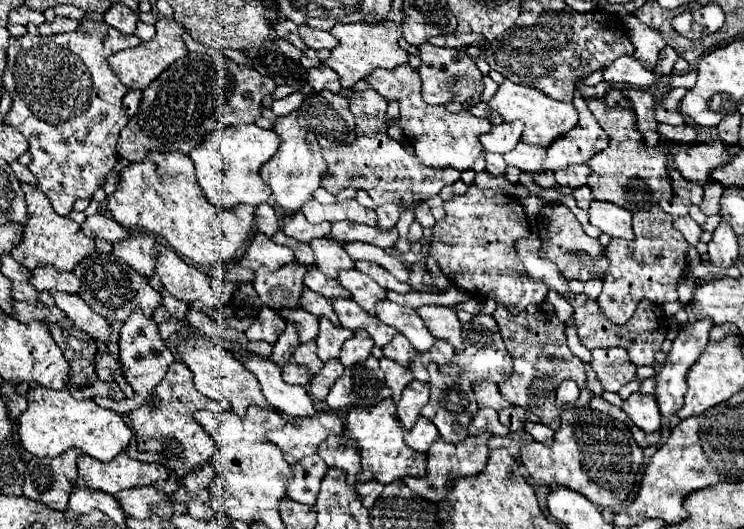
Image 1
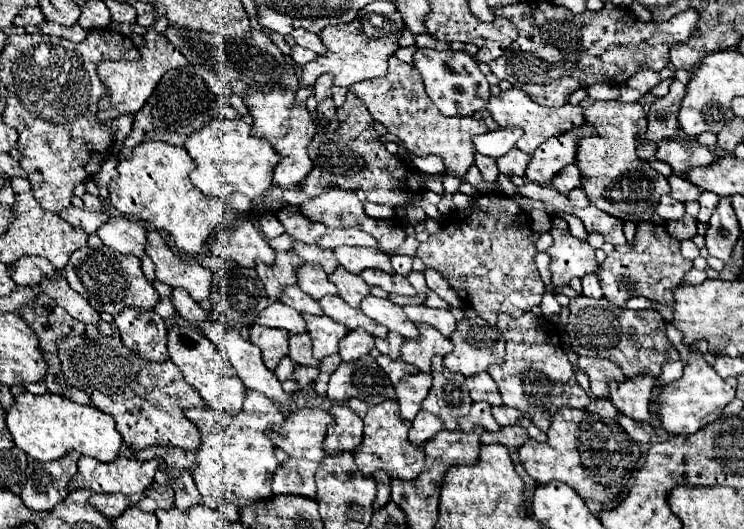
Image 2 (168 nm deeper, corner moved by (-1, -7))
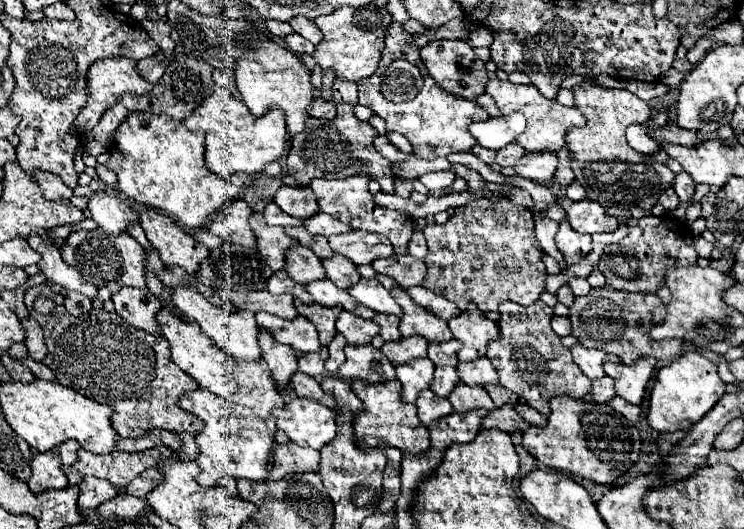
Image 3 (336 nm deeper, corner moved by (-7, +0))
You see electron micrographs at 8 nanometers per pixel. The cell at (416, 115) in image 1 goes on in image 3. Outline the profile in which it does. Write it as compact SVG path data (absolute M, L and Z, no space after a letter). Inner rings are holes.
M385 41L379 71L383 71L385 65L389 65L393 59L405 59L405 61L413 63L415 67L419 67L419 71L425 79L425 85L419 91L419 95L405 103L391 103L387 99L383 99L383 95L379 91L381 73L375 73L373 77L359 81L359 103L369 107L375 115L383 117L387 123L387 131L405 135L413 145L413 153L419 155L421 159L435 159L435 157L447 157L449 153L457 153L457 151L471 151L471 147L475 145L475 139L471 137L467 127L473 121L489 119L487 111L483 107L479 107L477 101L467 101L461 97L451 97L451 93L443 93L443 89L439 89L439 85L435 85L435 81L429 77L427 67L421 63L419 47L413 41Z

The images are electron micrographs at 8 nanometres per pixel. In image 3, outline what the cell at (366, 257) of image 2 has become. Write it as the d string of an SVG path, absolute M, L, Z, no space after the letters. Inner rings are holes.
M362 230L331 235L329 245L335 253L345 255L355 265L369 265L377 257L391 257L393 255L393 247L386 236Z

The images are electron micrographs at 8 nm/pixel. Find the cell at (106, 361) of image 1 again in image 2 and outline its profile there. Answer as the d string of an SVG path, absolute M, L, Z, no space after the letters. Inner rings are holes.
M85 334L75 336L75 338L65 338L57 342L59 348L59 358L61 358L61 370L67 378L67 382L73 388L79 388L87 392L93 400L93 406L99 410L111 414L117 422L117 430L123 436L125 446L131 452L145 450L149 446L175 446L175 448L185 448L197 452L197 446L201 444L201 434L195 428L193 422L189 422L183 414L185 408L207 408L203 398L197 394L197 390L185 382L181 376L181 370L171 362L147 362L129 352L119 336L99 336L97 340L89 340Z

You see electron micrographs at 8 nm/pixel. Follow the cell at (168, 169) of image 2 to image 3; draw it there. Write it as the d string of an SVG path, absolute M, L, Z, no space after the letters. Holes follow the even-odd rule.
M129 113L127 119L115 131L115 143L109 149L107 167L117 175L119 189L127 197L135 199L141 205L147 205L147 207L153 207L153 209L159 209L159 211L171 215L173 219L177 219L185 227L199 229L199 227L207 225L213 211L217 211L225 201L235 199L241 191L229 179L223 179L215 173L209 173L209 169L205 165L205 157L203 157L203 153L205 153L203 143L205 143L203 133L187 131L183 123L169 119L167 115Z

